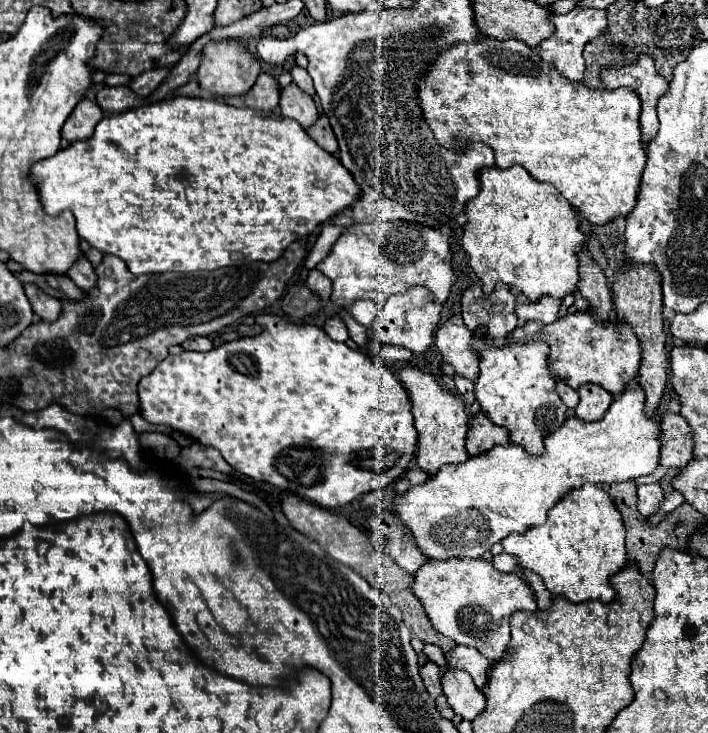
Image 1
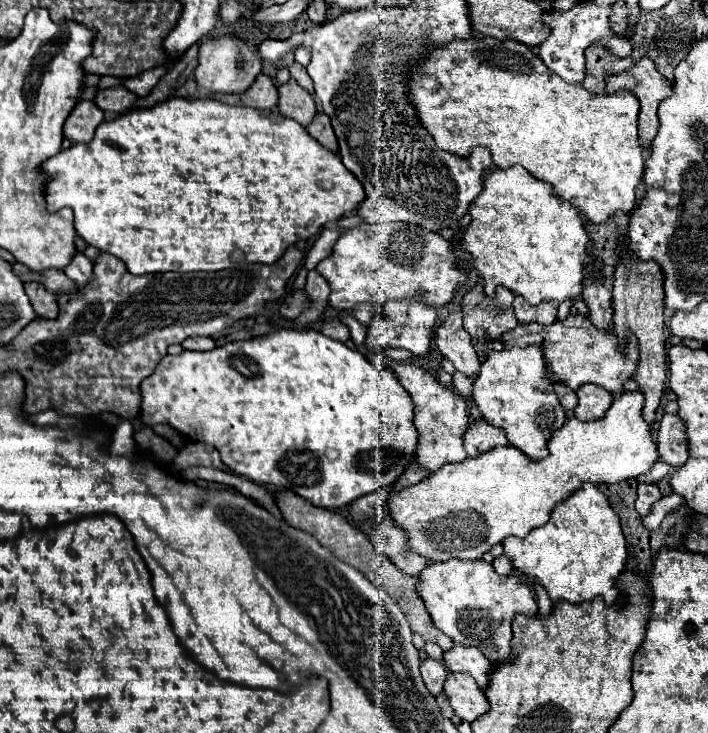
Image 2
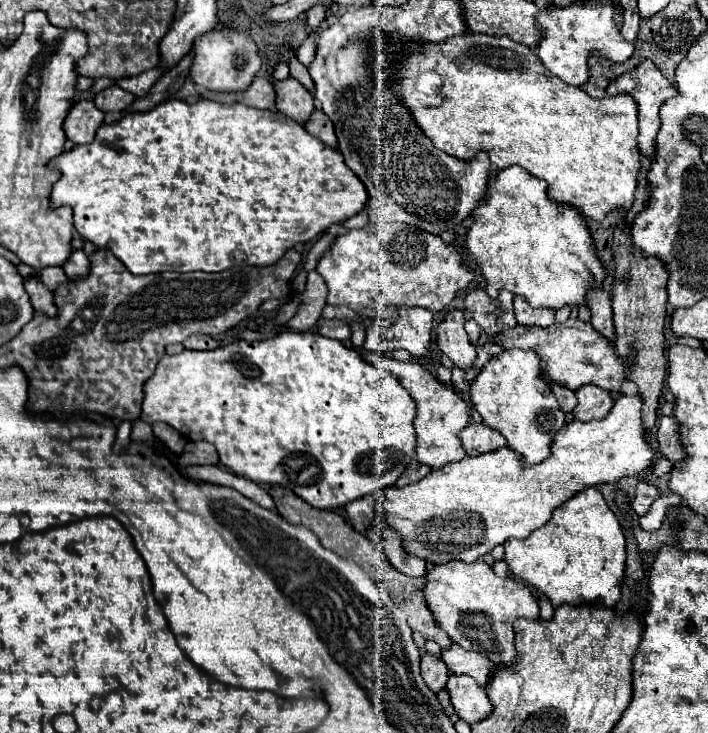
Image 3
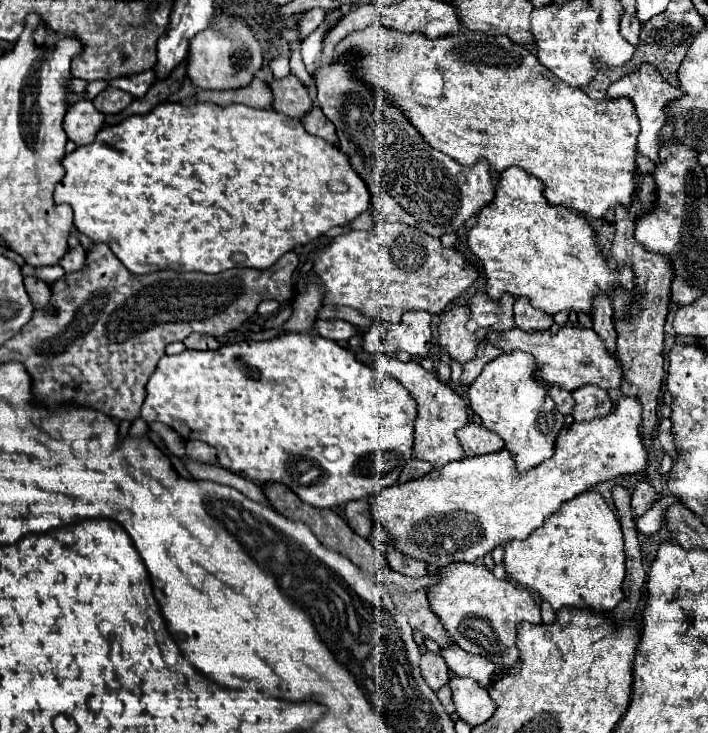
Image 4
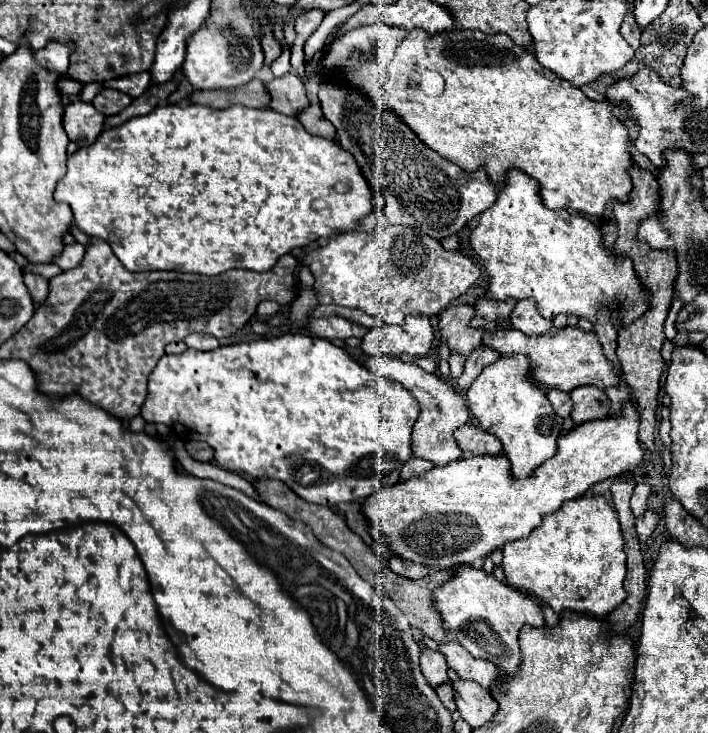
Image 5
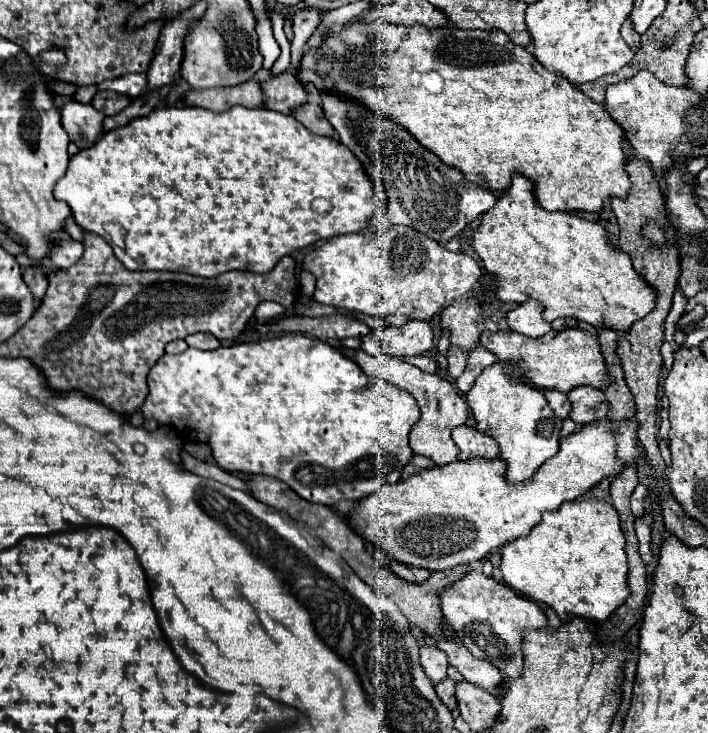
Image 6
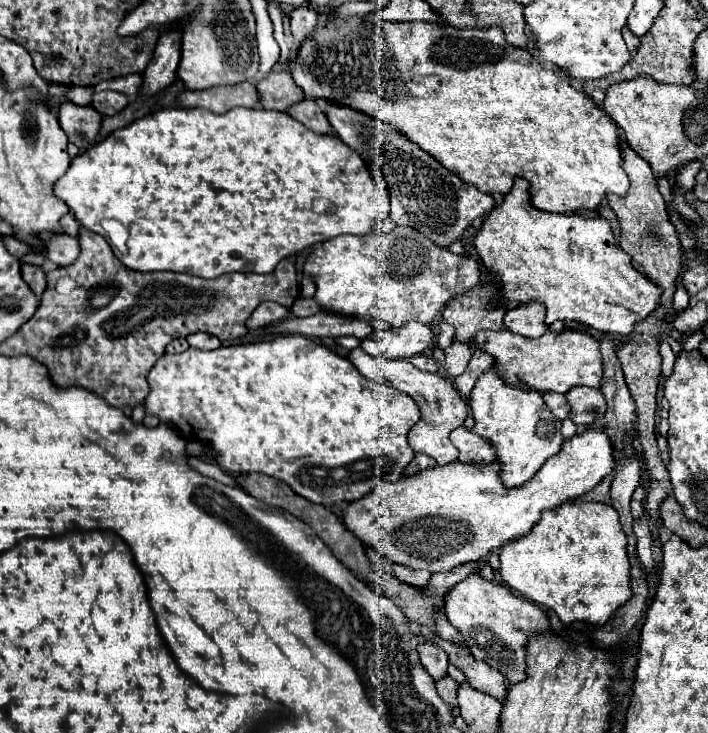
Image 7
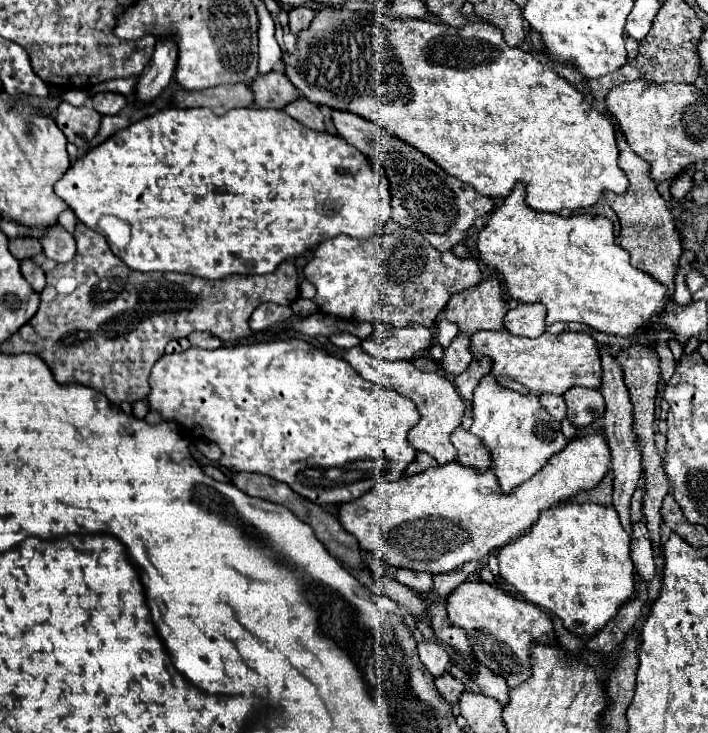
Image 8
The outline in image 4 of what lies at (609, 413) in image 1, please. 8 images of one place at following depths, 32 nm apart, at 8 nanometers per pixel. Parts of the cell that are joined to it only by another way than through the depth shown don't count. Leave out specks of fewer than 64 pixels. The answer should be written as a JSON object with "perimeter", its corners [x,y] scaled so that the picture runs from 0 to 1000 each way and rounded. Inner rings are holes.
{"perimeter":[[[881,543],[876,546],[876,557],[856,570],[811,576],[805,584],[791,589],[782,622],[751,638],[743,649],[734,649],[723,633],[723,622],[718,622],[715,614],[706,614],[689,622],[653,625],[624,638],[613,638],[590,655],[548,663],[523,679],[527,716],[554,729],[559,750],[565,750],[571,759],[602,767],[610,775],[627,775],[638,767],[669,769],[675,761],[684,761],[684,756],[695,753],[701,745],[712,745],[718,737],[746,734],[749,726],[763,720],[763,715],[768,715],[768,709],[799,682],[814,679],[839,660],[910,641],[915,617],[904,598],[904,565],[904,548],[898,543]]]}

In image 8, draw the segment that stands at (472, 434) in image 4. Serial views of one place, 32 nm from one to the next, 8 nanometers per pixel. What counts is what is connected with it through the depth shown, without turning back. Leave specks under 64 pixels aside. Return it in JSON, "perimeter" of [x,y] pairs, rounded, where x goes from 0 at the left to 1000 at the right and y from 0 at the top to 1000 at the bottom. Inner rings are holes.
{"perimeter":[[[644,584],[638,592],[638,606],[647,614],[647,625],[644,625],[647,633],[669,638],[672,644],[686,644],[692,638],[689,617],[684,617],[678,600],[672,600],[672,595],[667,595],[661,587]]]}

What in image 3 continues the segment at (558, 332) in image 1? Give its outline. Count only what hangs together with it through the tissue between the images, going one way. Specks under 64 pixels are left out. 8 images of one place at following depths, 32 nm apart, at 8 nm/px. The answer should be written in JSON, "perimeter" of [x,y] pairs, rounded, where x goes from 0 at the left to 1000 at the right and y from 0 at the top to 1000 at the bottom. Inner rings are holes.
{"perimeter":[[[802,434],[797,442],[780,442],[774,447],[732,447],[706,453],[695,458],[695,467],[706,469],[712,477],[734,475],[734,477],[751,477],[763,488],[766,513],[791,527],[802,527],[802,532],[816,532],[825,524],[847,527],[859,535],[876,535],[879,518],[884,518],[887,499],[870,486],[870,477],[864,469],[847,458],[836,442],[828,442],[822,437]]]}

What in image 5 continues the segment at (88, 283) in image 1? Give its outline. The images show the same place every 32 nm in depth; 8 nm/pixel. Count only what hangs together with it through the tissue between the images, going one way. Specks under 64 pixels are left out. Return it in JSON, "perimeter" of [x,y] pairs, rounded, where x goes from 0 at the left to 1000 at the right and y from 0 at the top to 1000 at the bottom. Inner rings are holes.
{"perimeter":[[[90,333],[88,344],[79,349],[76,360],[85,363],[88,368],[99,368],[99,366],[107,366],[113,360],[119,349],[119,336],[116,333]]]}

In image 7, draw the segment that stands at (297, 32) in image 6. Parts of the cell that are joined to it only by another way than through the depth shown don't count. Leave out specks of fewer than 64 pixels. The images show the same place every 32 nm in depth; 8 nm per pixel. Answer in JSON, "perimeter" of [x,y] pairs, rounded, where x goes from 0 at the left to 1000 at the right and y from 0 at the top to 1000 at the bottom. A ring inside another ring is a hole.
{"perimeter":[[[424,8],[424,11],[412,14],[412,19],[410,19],[410,41],[412,41],[412,49],[415,49],[415,65],[412,65],[415,74],[424,65],[424,57],[429,55],[429,49],[435,44],[441,44],[441,38],[446,35],[446,25],[449,25],[449,16],[444,11]]]}

